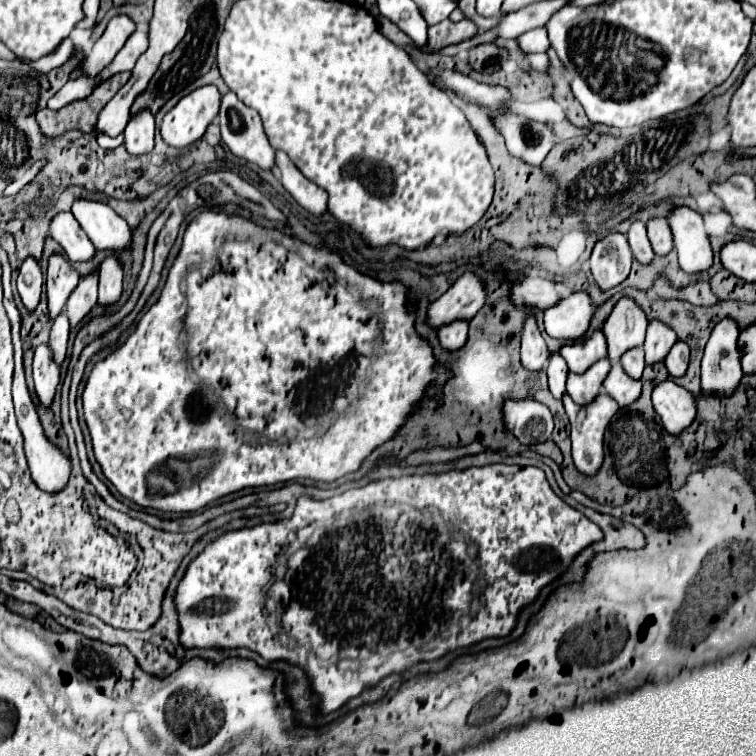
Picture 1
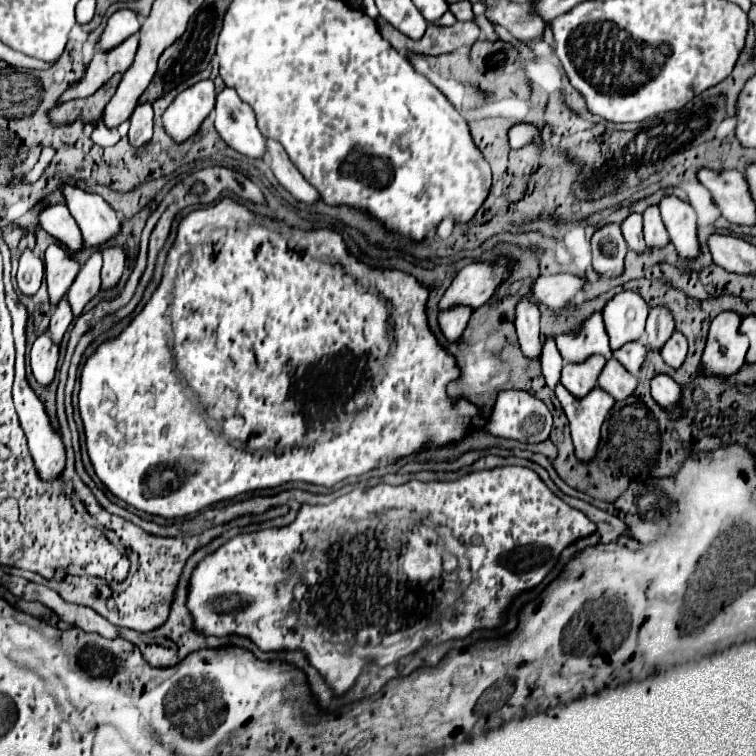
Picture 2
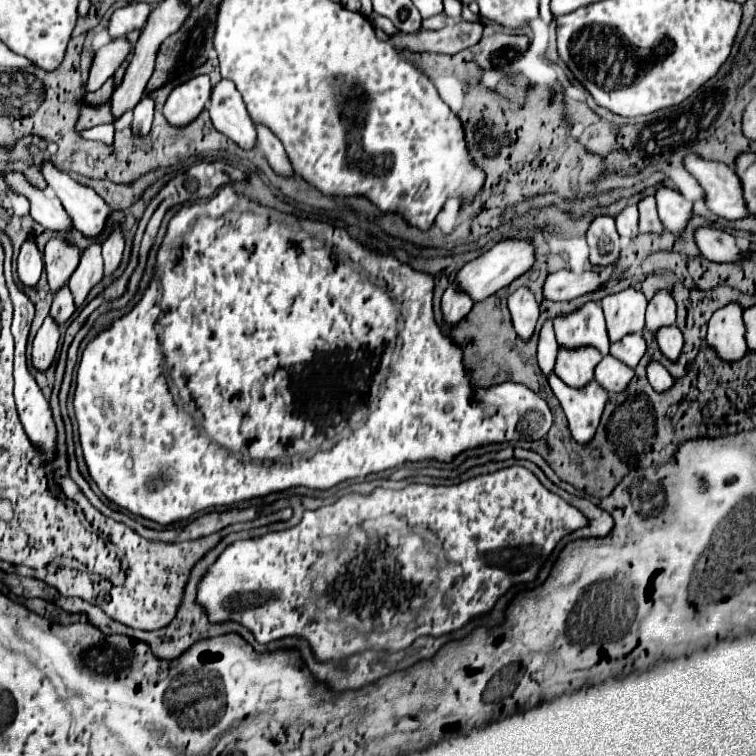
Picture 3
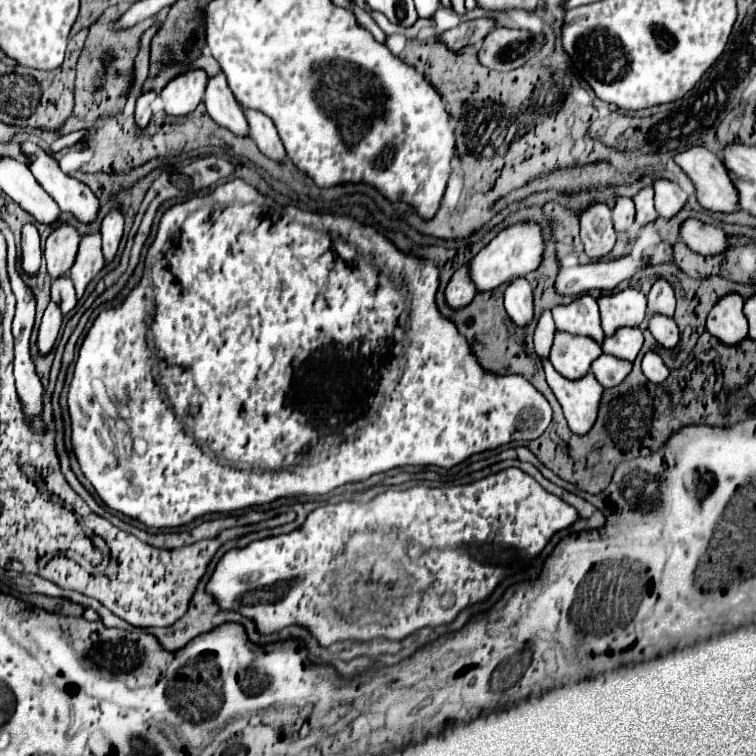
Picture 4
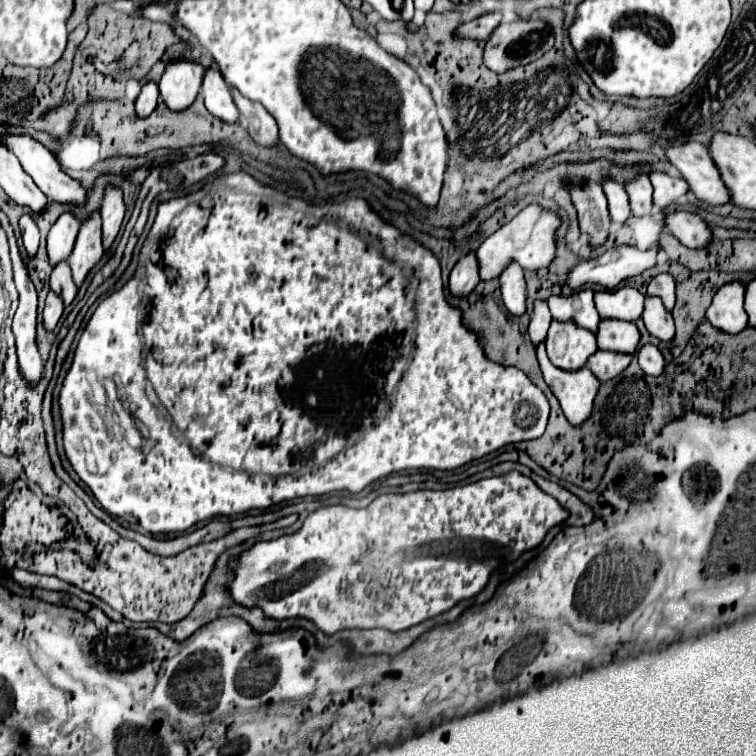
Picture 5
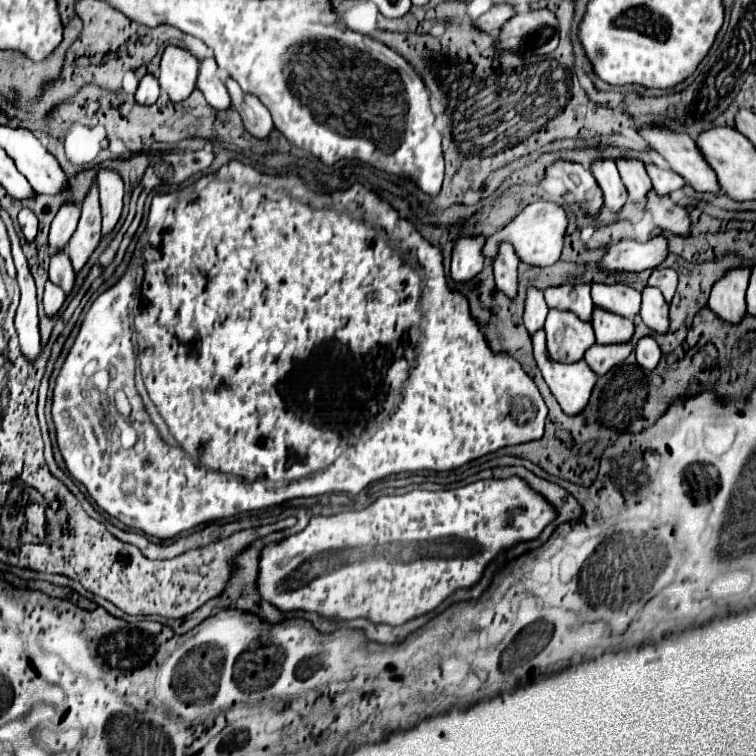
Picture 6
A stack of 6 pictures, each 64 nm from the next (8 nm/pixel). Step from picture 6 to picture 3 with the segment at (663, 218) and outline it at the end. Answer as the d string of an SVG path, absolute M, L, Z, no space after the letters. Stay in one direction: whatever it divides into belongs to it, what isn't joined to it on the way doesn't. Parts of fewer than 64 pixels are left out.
M700 226L694 230L694 240L700 254L712 262L736 262L742 258L742 250L724 230Z

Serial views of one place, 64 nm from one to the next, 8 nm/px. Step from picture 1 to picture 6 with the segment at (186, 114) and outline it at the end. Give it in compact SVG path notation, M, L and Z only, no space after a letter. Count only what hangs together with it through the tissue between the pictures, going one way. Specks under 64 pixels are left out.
M168 44L162 52L158 80L160 88L170 96L172 102L180 102L190 96L196 88L200 62L184 48L176 44Z

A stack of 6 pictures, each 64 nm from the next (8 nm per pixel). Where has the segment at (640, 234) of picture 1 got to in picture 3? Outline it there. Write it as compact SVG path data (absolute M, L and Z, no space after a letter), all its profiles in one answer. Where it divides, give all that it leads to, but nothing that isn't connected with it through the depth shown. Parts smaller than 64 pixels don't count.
M636 204L626 206L620 214L616 214L616 230L620 236L636 236L638 234L638 208Z

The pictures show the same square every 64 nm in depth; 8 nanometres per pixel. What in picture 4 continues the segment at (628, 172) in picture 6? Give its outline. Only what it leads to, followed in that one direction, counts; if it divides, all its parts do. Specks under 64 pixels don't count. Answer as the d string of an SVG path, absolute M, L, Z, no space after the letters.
M644 186L638 190L638 194L632 198L636 206L636 222L654 222L656 210L654 210L654 190L652 186Z

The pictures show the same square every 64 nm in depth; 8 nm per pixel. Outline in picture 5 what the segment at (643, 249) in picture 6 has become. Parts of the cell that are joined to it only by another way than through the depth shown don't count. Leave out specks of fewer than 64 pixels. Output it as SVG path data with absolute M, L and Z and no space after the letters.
M616 246L606 250L594 260L580 262L568 274L568 284L572 290L578 290L582 284L602 284L608 290L614 290L620 280L638 276L648 268L656 266L656 256L660 248L638 250L634 246Z

